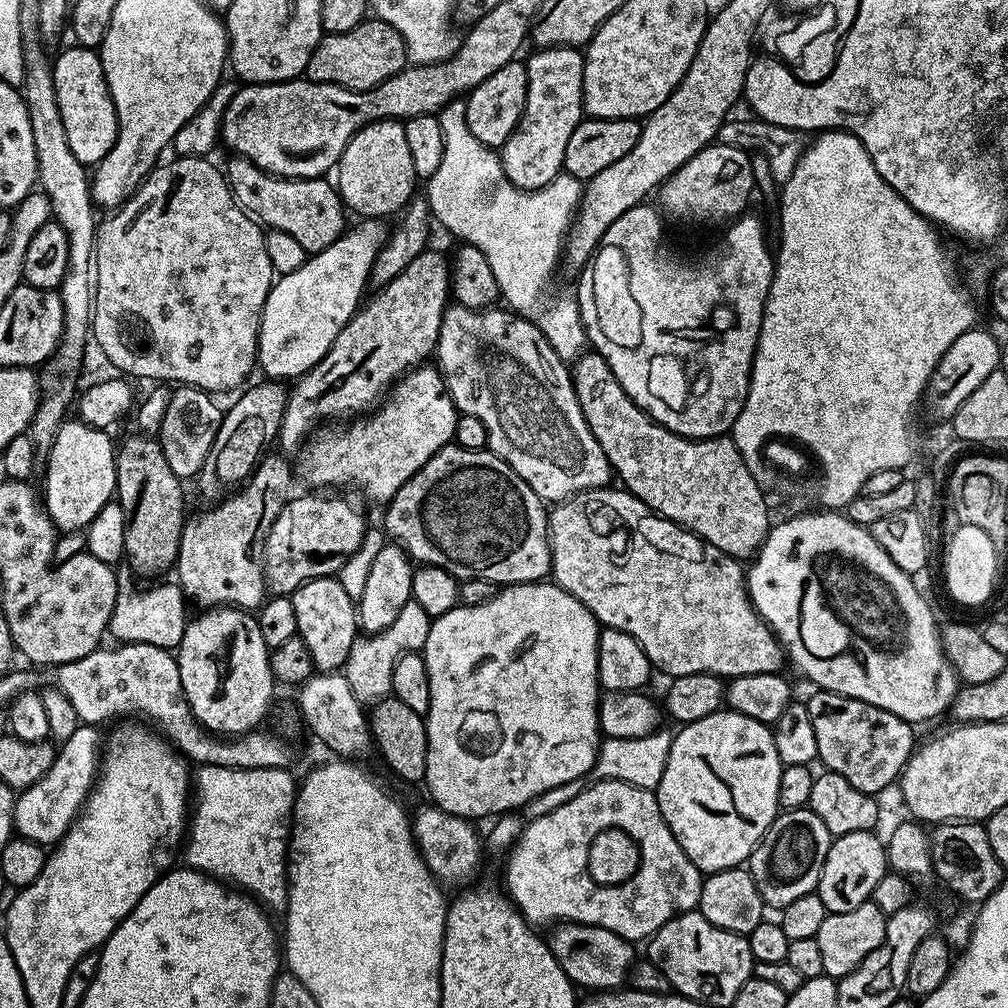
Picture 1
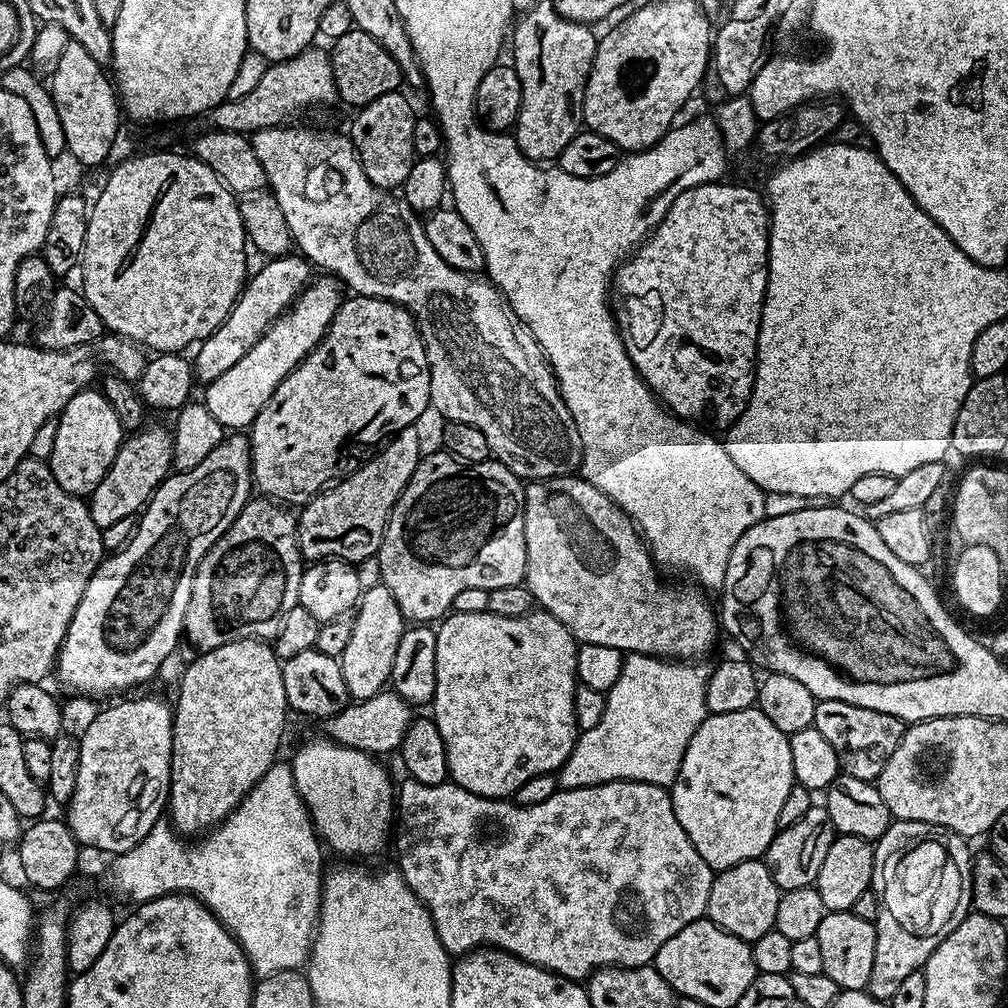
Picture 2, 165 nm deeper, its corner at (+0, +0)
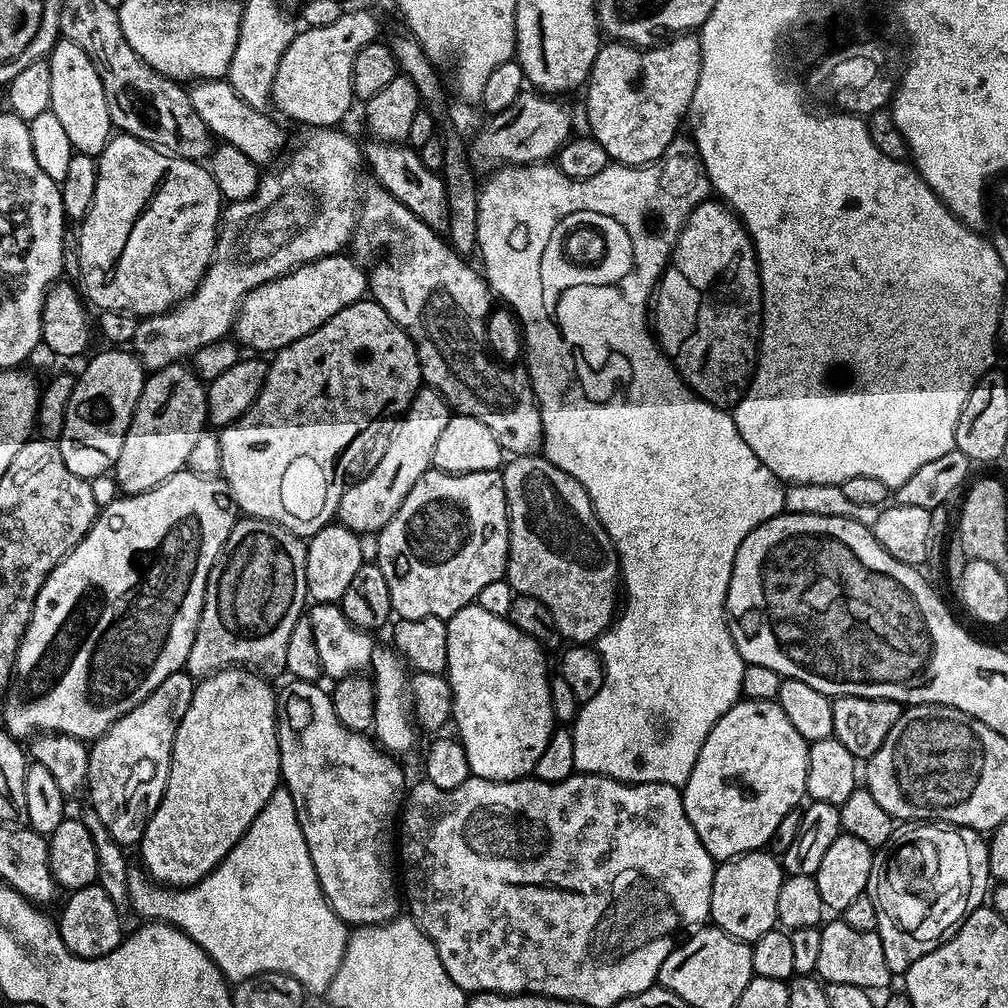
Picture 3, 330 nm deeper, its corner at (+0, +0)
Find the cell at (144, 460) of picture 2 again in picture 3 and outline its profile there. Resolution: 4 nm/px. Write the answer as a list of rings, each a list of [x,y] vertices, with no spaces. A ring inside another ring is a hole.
[[[184,362],[171,364],[145,379],[114,469],[116,487],[125,496],[142,494],[166,482],[166,478],[185,471],[187,458],[198,443],[198,434],[206,431],[208,390],[205,381],[186,365]]]

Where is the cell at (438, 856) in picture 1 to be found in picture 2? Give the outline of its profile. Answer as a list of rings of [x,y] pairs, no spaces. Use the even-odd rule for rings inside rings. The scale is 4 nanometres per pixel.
[[[411,778],[405,781],[398,788],[398,827],[394,832],[394,848],[396,844],[396,856],[400,859],[398,871],[426,906],[442,946],[453,957],[459,958],[475,948],[500,948],[568,980],[584,982],[597,968],[637,968],[652,964],[658,950],[662,950],[662,942],[674,938],[682,926],[690,926],[690,922],[707,913],[714,869],[694,850],[694,842],[690,842],[686,830],[682,830],[667,787],[646,784],[643,780],[611,780],[585,788],[558,790],[537,804],[517,804],[508,798],[492,800],[488,796],[470,794],[470,790],[451,782],[418,784]]]

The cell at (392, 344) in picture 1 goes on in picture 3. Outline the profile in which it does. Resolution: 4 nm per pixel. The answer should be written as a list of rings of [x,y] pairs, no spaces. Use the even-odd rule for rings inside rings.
[[[365,298],[346,306],[342,310],[338,310],[338,314],[334,314],[334,318],[322,322],[322,326],[318,326],[310,334],[290,342],[290,346],[281,348],[279,352],[275,353],[268,364],[268,373],[256,401],[245,410],[239,420],[235,420],[233,424],[223,425],[219,429],[218,435],[221,448],[220,476],[228,486],[228,494],[232,497],[233,505],[245,517],[253,520],[268,520],[279,528],[285,528],[287,532],[293,532],[298,537],[310,538],[315,532],[322,530],[326,525],[333,523],[337,519],[336,511],[340,505],[340,493],[342,491],[339,476],[347,470],[348,463],[355,458],[356,451],[360,448],[360,443],[371,438],[374,432],[373,427],[383,417],[392,416],[391,418],[394,418],[403,413],[421,387],[420,359],[416,353],[416,343],[392,321],[390,314],[386,314],[386,310],[382,310],[380,304],[371,298]]]

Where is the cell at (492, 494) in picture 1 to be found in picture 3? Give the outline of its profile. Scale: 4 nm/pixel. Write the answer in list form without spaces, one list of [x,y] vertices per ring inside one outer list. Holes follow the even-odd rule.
[[[431,467],[427,472],[414,482],[410,494],[402,502],[400,509],[386,522],[384,529],[378,533],[378,554],[375,564],[382,570],[386,578],[386,586],[390,589],[390,602],[392,611],[401,620],[410,618],[426,618],[427,616],[438,616],[447,618],[462,610],[466,605],[473,603],[476,595],[482,591],[490,582],[498,582],[505,579],[508,570],[508,507],[506,506],[506,490],[504,489],[504,478],[499,471],[491,472],[442,472]]]

